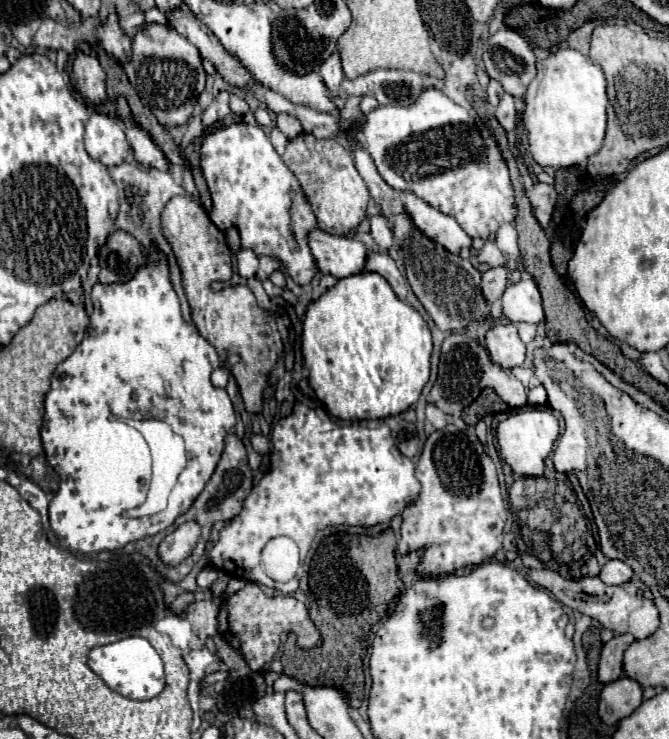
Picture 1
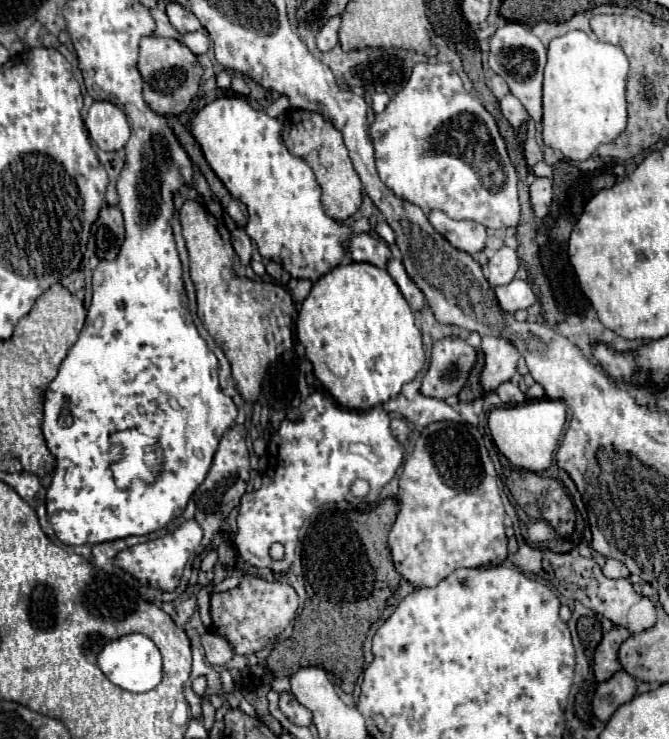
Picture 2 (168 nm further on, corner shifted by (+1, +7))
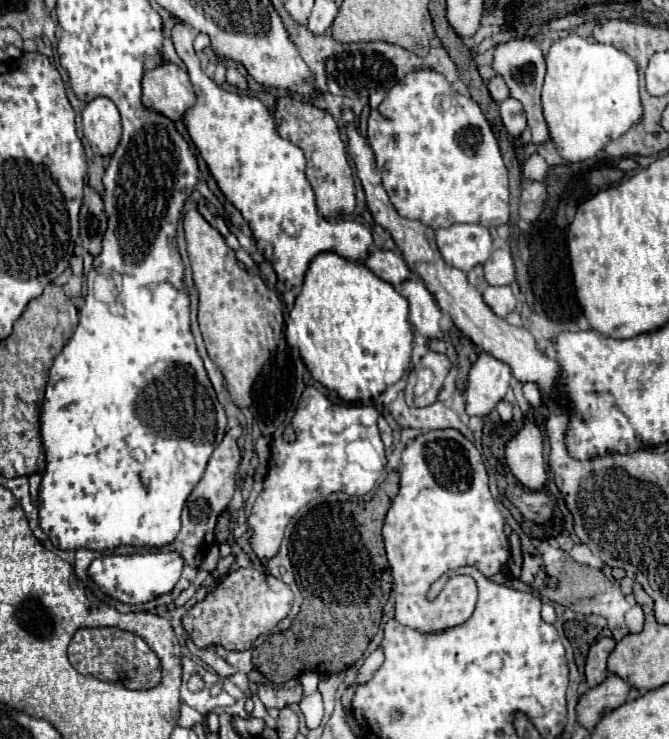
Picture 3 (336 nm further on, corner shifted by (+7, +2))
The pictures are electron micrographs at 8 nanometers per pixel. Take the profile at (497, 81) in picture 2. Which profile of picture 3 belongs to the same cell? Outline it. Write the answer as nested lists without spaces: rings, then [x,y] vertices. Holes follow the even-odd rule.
[[[493,76],[487,82],[487,88],[489,88],[489,92],[491,92],[491,96],[493,96],[495,102],[503,102],[503,100],[509,98],[509,88],[505,86],[505,82],[503,82],[501,76]]]

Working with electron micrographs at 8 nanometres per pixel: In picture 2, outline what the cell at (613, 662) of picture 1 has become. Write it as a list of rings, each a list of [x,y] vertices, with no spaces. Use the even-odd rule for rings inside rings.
[[[613,627],[607,635],[603,635],[603,641],[597,645],[595,657],[593,657],[593,673],[597,681],[607,681],[613,673],[621,669],[617,651],[627,637],[629,637],[629,631],[625,627]]]

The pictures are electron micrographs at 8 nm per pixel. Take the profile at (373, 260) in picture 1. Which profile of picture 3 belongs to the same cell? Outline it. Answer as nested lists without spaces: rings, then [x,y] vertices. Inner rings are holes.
[[[409,278],[401,282],[397,290],[409,302],[409,322],[413,324],[413,328],[421,332],[423,336],[439,338],[441,336],[441,330],[439,330],[441,312],[431,292],[423,286],[423,282],[419,278]]]

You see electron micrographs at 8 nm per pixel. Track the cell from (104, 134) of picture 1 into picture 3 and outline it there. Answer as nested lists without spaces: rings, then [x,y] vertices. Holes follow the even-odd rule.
[[[95,98],[83,110],[83,134],[95,154],[109,156],[121,140],[121,116],[109,98]]]

